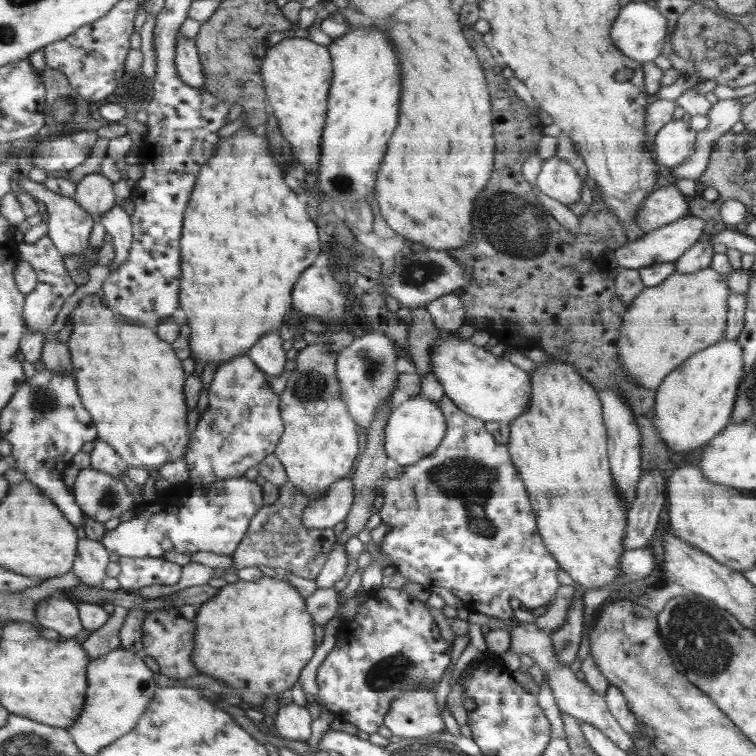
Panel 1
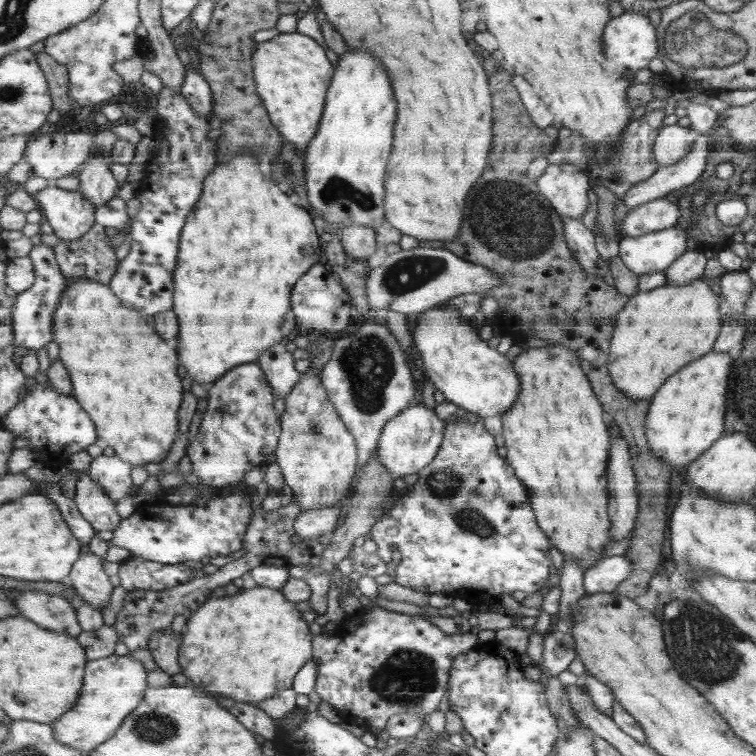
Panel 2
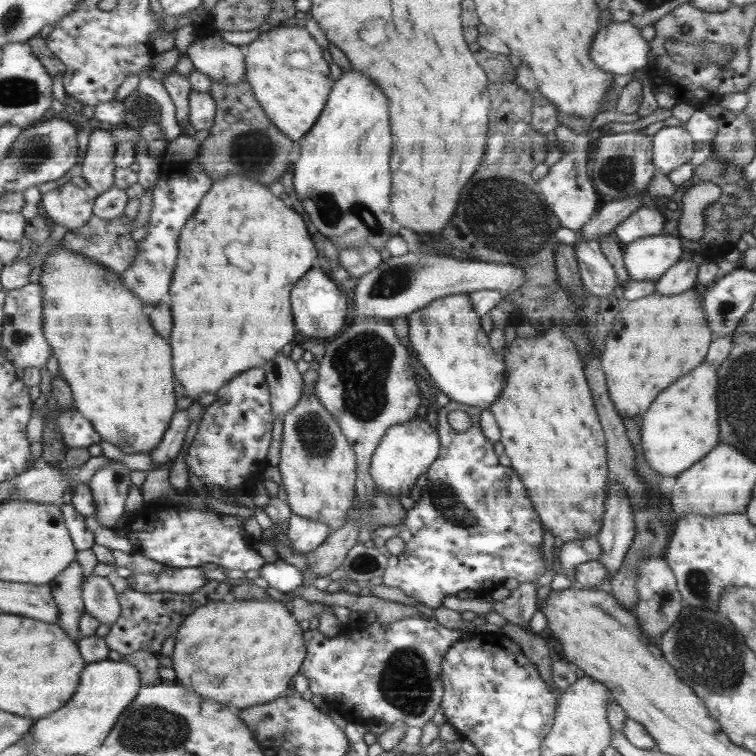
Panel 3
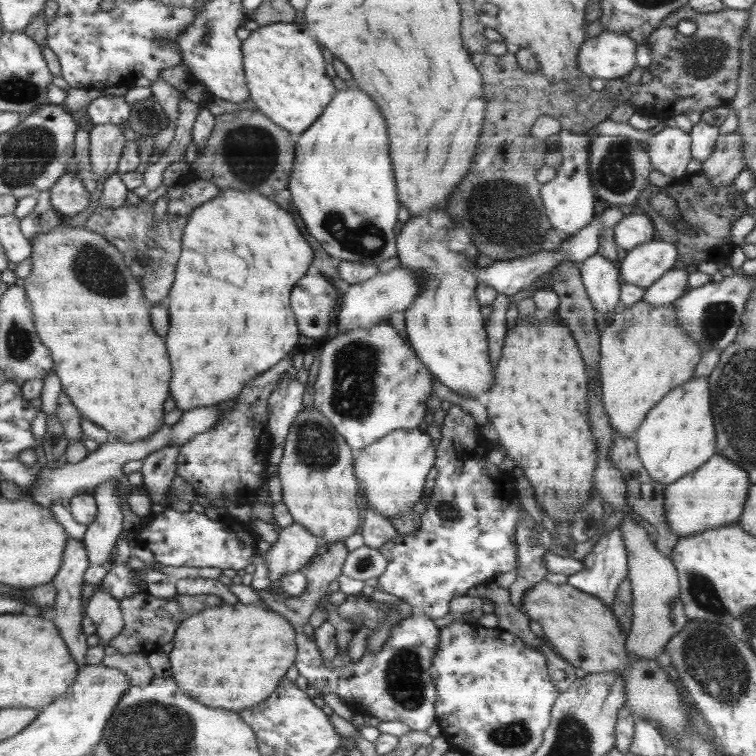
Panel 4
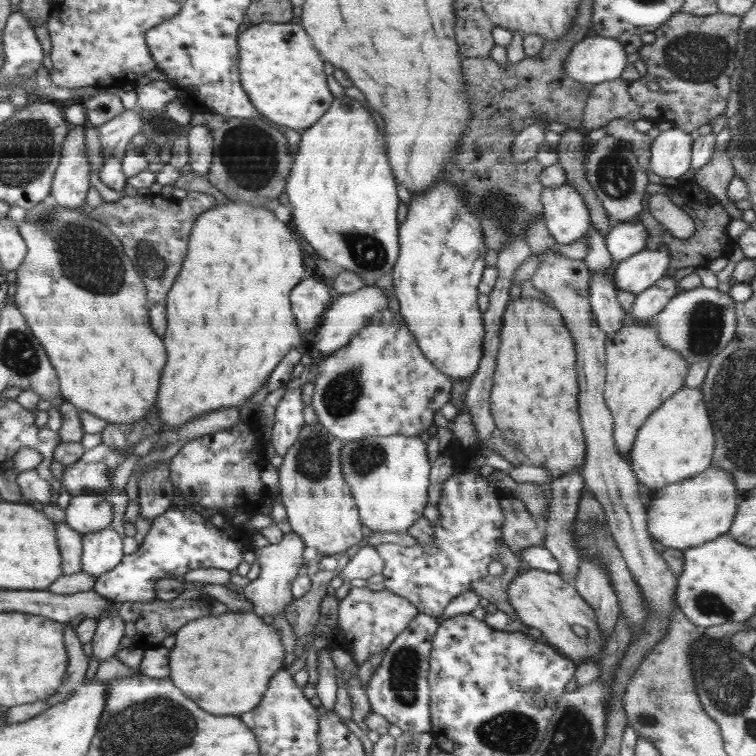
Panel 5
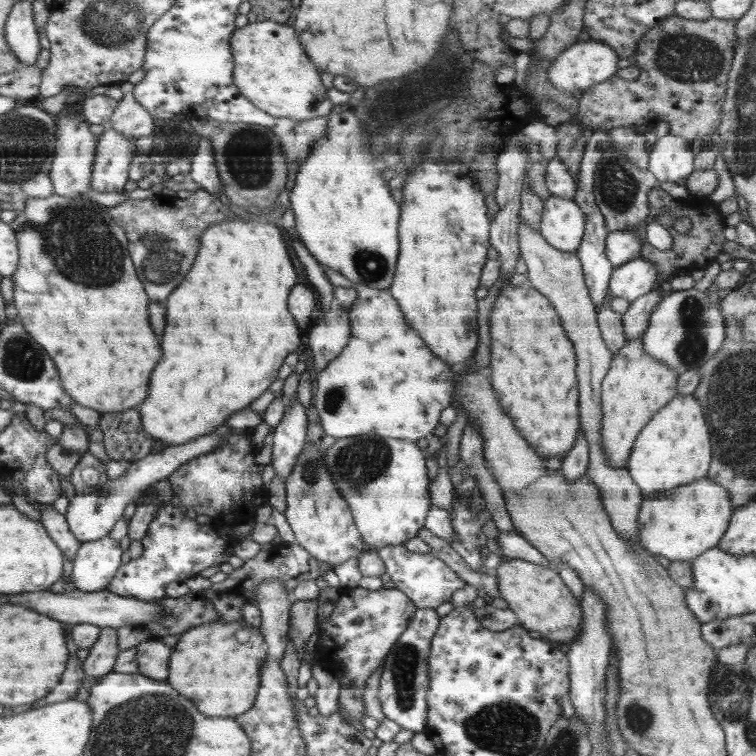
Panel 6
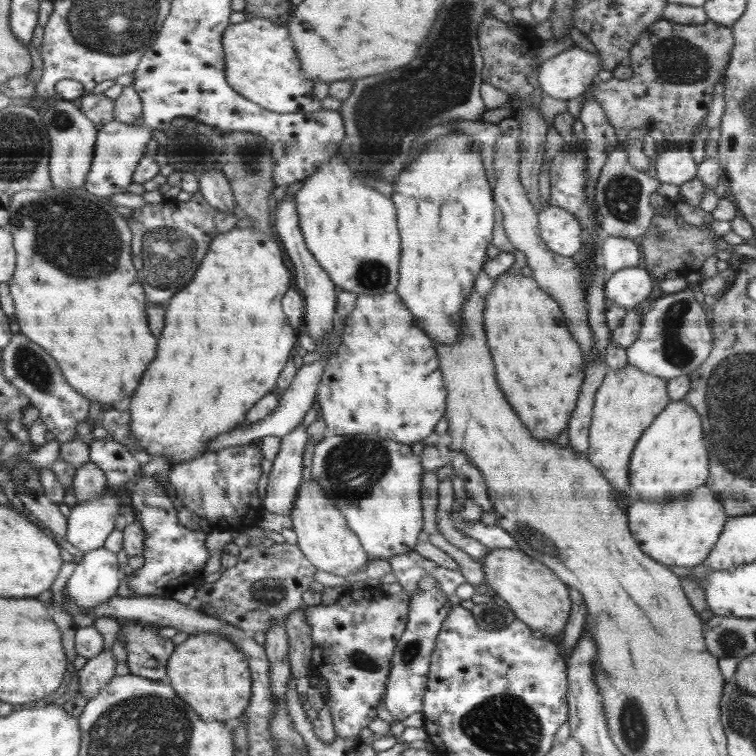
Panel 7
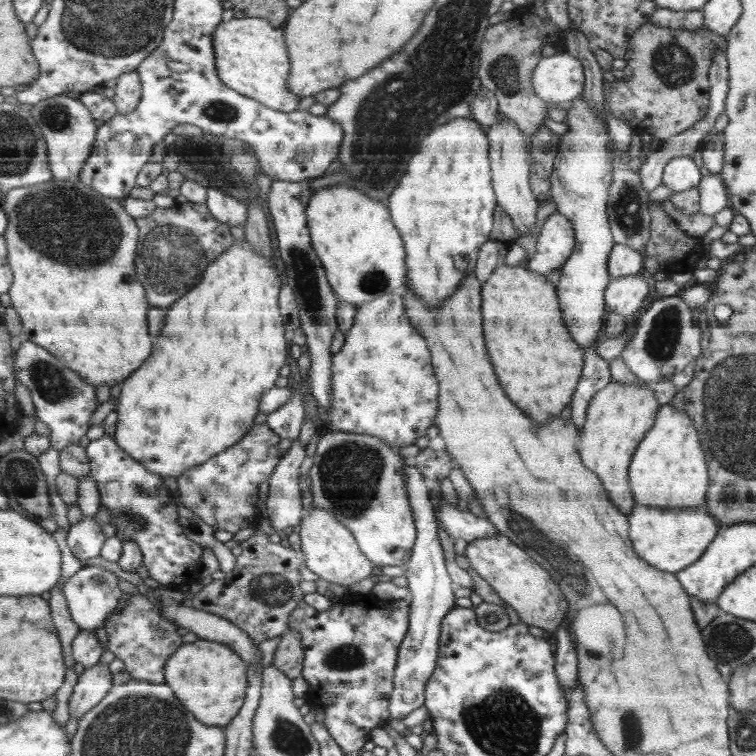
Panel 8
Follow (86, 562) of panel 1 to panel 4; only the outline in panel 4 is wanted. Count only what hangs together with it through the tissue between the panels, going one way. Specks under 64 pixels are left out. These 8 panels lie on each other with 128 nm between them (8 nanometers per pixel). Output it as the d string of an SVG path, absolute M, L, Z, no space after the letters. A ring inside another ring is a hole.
M95 587L92 597L88 600L86 617L96 623L96 632L100 636L100 645L108 645L118 633L122 632L125 620L120 600L114 598L106 589Z

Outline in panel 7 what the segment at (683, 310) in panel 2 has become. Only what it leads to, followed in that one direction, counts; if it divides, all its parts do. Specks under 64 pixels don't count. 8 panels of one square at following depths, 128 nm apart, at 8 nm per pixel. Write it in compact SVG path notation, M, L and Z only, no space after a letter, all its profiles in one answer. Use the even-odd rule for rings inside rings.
M627 363L626 367L608 370L598 387L592 411L586 458L605 477L620 497L633 495L629 484L629 463L642 433L656 420L670 402L668 379L652 375Z

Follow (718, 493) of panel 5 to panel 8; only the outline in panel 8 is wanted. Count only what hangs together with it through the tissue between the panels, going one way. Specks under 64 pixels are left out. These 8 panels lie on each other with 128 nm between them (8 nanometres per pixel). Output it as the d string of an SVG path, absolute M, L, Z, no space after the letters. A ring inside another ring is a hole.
M635 504L628 517L629 534L634 534L638 557L661 571L674 574L700 560L721 527L718 520L704 507L662 510Z

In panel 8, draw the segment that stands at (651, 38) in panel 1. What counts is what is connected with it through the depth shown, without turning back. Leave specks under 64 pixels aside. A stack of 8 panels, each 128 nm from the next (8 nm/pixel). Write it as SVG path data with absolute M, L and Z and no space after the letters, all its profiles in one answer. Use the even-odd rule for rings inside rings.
M566 50L542 57L532 74L532 88L550 106L578 98L585 90L582 60Z

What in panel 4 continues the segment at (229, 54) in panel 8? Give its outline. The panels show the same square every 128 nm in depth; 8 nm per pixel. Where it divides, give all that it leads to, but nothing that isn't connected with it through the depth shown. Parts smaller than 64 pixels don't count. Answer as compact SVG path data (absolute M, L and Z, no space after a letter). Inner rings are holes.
M278 22L252 31L248 38L241 41L243 69L250 98L258 110L268 115L278 126L294 134L302 134L310 125L313 125L336 94L332 80L326 76L324 66L327 63L324 62L320 46L306 25Z

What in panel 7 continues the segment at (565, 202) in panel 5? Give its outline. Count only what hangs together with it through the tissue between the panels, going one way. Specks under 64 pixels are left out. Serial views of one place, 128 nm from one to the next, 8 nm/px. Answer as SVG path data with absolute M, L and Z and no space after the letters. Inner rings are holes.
M550 204L537 214L537 220L541 237L555 254L574 257L584 248L582 223L565 208Z

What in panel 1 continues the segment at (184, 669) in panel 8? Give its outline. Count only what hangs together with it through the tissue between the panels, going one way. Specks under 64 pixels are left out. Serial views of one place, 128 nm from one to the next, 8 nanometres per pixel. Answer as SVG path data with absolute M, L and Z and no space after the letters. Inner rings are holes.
M272 572L254 581L239 579L238 582L228 583L212 600L197 606L194 621L197 623L193 651L195 666L200 674L224 680L232 688L240 682L244 691L266 696L281 694L294 686L302 668L314 656L314 622L306 612L306 600L298 594L298 587Z

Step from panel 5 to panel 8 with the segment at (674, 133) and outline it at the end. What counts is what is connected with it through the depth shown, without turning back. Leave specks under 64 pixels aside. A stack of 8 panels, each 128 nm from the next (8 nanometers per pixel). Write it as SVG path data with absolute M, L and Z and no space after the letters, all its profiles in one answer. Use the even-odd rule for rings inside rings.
M682 155L670 159L662 171L662 183L673 193L694 189L701 183L702 172L692 156Z

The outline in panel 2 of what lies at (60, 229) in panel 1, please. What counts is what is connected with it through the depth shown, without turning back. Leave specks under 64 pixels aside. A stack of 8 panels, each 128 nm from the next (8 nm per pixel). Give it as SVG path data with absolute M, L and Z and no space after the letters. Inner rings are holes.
M52 185L36 195L59 241L72 243L84 237L94 225L94 206L78 190L62 190Z

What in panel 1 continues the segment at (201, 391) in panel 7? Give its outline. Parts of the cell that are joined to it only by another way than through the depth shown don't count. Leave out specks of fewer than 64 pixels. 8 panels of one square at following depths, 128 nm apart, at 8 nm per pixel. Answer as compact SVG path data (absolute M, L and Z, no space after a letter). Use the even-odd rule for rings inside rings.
M242 127L234 135L220 138L218 148L214 149L214 157L210 157L206 165L202 165L196 178L194 191L184 212L182 236L179 243L182 276L180 276L180 294L178 294L180 298L178 299L180 299L181 317L186 320L190 328L190 357L194 362L203 364L203 368L208 363L220 365L238 355L248 354L256 341L270 330L285 330L286 324L282 323L282 320L284 320L284 314L290 310L290 292L300 274L317 261L320 255L320 238L318 238L316 224L306 214L306 204L302 204L298 196L284 184L282 180L284 174L280 168L278 162L274 161L273 154L270 154L268 139L256 135L254 129L250 127Z

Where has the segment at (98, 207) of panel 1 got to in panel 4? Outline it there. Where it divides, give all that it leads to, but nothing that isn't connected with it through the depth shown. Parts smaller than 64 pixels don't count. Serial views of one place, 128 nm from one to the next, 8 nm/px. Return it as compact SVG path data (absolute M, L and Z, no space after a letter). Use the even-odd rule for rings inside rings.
M126 121L120 124L100 124L89 132L90 172L96 176L95 181L99 185L103 184L110 174L116 173L127 140L124 136L126 127Z

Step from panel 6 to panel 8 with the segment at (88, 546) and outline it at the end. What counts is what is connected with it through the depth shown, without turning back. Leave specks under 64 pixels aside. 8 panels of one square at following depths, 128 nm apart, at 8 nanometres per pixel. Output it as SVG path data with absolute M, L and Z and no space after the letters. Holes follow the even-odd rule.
M82 566L63 586L67 607L72 617L72 621L78 625L80 631L98 631L98 643L104 644L101 629L108 616L113 612L118 604L120 596L123 594L118 587L118 576L112 572L100 568L100 566Z

